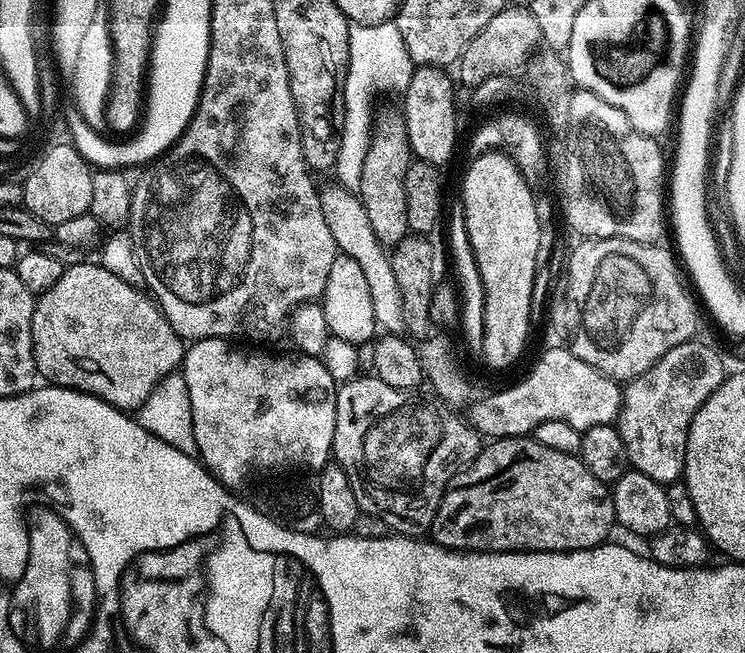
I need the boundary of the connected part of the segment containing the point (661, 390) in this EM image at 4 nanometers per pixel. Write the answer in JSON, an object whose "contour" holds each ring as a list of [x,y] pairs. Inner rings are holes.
{"contour":[[[693,338],[682,342],[682,346],[674,346],[674,350],[670,350],[660,358],[650,370],[646,370],[646,374],[627,381],[623,389],[624,402],[620,407],[618,427],[622,434],[622,442],[626,442],[629,465],[635,471],[646,474],[646,478],[654,478],[654,482],[665,486],[681,479],[686,462],[686,442],[690,422],[694,414],[698,414],[702,402],[706,402],[706,398],[710,398],[710,394],[718,390],[725,375],[723,358],[710,345],[703,344],[700,338]]]}

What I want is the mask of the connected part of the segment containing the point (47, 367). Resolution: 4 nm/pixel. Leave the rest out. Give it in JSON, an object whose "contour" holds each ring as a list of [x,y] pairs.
{"contour":[[[92,262],[92,264],[69,263],[64,269],[62,278],[58,278],[58,282],[54,282],[54,286],[36,300],[36,309],[32,315],[32,349],[36,355],[37,373],[43,379],[45,376],[48,379],[45,381],[49,385],[58,388],[72,388],[75,392],[84,392],[87,396],[99,396],[107,404],[112,404],[115,400],[141,400],[145,404],[160,383],[181,367],[186,344],[170,326],[168,319],[160,311],[159,304],[147,291],[141,290],[135,284],[127,284],[125,280],[118,278],[118,274],[110,274],[110,270],[106,270],[99,262]]]}

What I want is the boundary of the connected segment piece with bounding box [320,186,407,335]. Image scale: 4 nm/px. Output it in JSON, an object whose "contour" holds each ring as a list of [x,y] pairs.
{"contour":[[[339,186],[323,189],[320,201],[326,226],[329,227],[330,234],[334,237],[337,249],[343,255],[354,258],[358,262],[358,266],[361,267],[362,274],[365,275],[377,325],[389,335],[403,335],[407,331],[407,323],[402,306],[402,292],[394,275],[391,257],[375,237],[364,204],[355,193]]]}

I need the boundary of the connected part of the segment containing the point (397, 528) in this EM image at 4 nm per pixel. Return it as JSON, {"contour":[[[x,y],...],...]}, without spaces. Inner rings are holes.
{"contour":[[[360,374],[341,383],[336,389],[336,421],[332,456],[335,463],[346,470],[354,498],[358,498],[361,512],[369,512],[386,522],[393,533],[413,538],[431,529],[436,511],[451,480],[471,464],[480,453],[482,436],[439,398],[427,400],[416,390],[395,388],[382,382],[375,374]]]}

